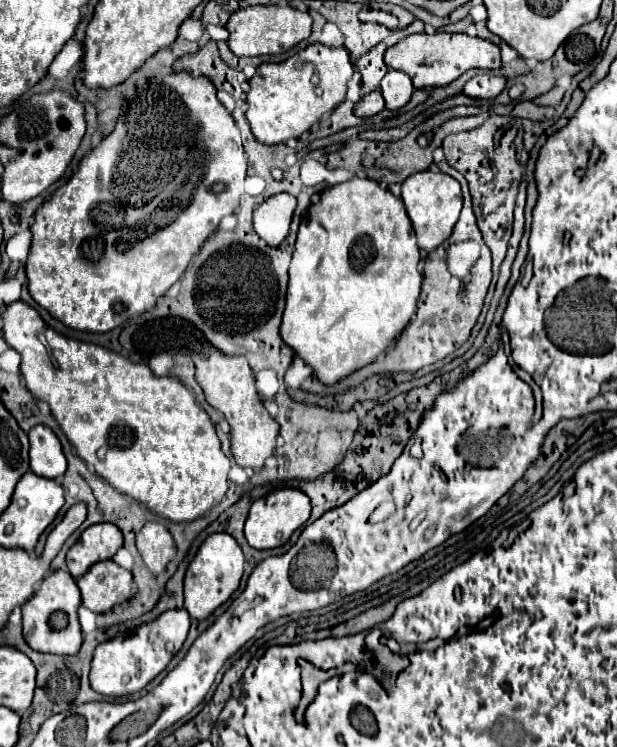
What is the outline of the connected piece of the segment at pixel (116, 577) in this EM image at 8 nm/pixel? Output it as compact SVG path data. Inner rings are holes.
M112 560L96 562L80 580L82 604L100 614L132 600L132 574Z

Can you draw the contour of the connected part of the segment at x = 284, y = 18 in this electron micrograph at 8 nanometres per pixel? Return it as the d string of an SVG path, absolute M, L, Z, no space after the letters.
M252 6L234 12L226 24L230 38L228 46L236 56L264 56L282 54L306 40L312 32L312 18L308 12L300 12L292 6Z

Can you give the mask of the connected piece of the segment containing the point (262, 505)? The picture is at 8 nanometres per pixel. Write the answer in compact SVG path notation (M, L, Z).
M280 488L280 490L274 490L272 494L268 494L266 498L260 498L252 504L246 526L244 526L244 536L246 536L248 544L256 550L278 548L278 546L284 546L290 540L292 532L296 528L300 528L308 518L310 518L308 496L296 488Z

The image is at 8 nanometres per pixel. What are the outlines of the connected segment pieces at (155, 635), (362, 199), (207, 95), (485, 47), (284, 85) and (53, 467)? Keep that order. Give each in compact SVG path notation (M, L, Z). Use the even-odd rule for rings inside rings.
M168 610L154 622L142 624L132 634L116 636L104 644L98 644L90 670L90 686L102 696L128 696L150 684L182 648L190 628L190 616L186 610Z
M354 176L348 182L330 186L328 190L322 192L318 204L310 206L306 220L302 220L300 230L298 230L298 240L296 240L292 262L290 262L290 280L288 280L288 292L286 292L286 308L284 308L284 316L282 316L282 324L280 324L280 338L314 370L314 376L322 384L326 384L326 386L336 384L338 380L350 376L352 372L372 364L380 354L386 352L390 340L394 340L408 326L408 322L416 314L416 302L418 302L420 284L422 284L422 274L418 272L418 262L420 262L420 250L416 246L412 222L408 220L408 214L404 212L404 204L400 198L396 198L390 190L380 188L378 182L368 180L368 178Z
M186 72L152 78L132 98L126 100L114 132L108 138L104 138L90 154L86 154L82 158L78 172L68 180L68 184L60 186L52 194L52 198L36 212L34 222L30 226L32 228L32 250L30 250L30 256L26 262L30 296L42 308L46 308L54 318L58 318L62 324L66 324L74 330L102 334L102 332L110 332L110 330L118 328L128 318L152 308L156 304L156 300L184 274L192 256L200 250L204 240L218 228L220 220L238 208L240 196L244 194L244 178L246 178L246 154L242 148L240 130L236 128L234 118L218 102L216 88L212 88L212 82L204 80L204 76L196 78Z
M436 32L434 36L412 34L404 38L400 44L396 44L396 48L390 48L388 54L384 54L384 60L390 70L406 72L414 88L436 88L436 86L448 86L470 68L498 70L500 48L492 42L472 38L468 34L446 34L446 32Z
M312 44L280 64L260 64L246 96L246 118L252 134L268 146L282 144L288 138L300 138L324 112L334 110L344 100L352 72L354 68L346 48L326 48L322 44Z
M48 426L30 430L30 468L44 478L58 478L66 472L66 458L60 440Z

